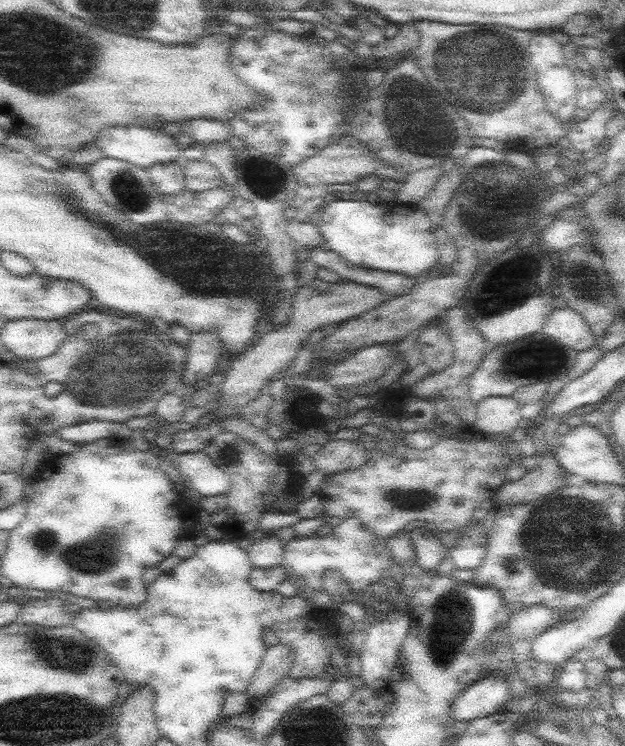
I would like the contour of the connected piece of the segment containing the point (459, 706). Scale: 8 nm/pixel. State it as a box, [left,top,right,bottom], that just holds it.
[451,678,509,722]

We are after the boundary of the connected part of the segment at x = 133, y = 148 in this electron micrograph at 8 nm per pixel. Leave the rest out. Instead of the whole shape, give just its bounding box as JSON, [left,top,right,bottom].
[95,126,179,168]

